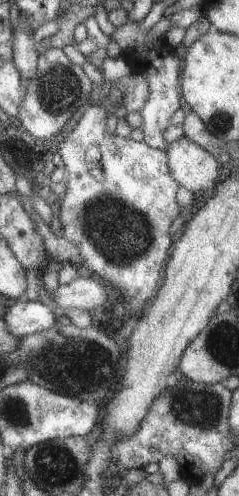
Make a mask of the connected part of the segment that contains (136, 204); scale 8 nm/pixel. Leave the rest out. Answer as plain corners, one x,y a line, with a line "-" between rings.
95,102
81,118
75,130
59,145
61,154
68,168
68,191
63,199
60,218
64,237
81,250
82,267
96,272
119,288
121,299
129,312
141,310
141,307
155,290
159,288
159,276
166,268
171,236
169,226
179,216
179,206
175,202
175,192
179,183
169,174
167,154
145,141
135,141
131,137
120,137
107,130
107,120
111,112

